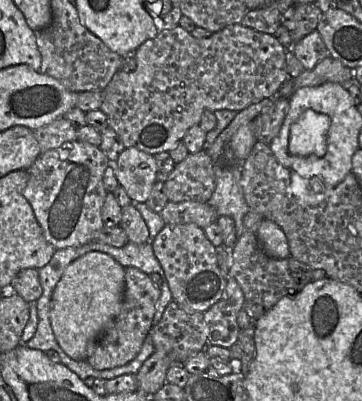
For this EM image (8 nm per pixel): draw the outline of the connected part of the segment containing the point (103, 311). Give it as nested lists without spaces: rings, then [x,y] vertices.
[[[93,251],[70,263],[52,293],[50,322],[62,350],[74,360],[86,360],[102,333],[119,315],[124,300],[125,268],[109,254]]]

